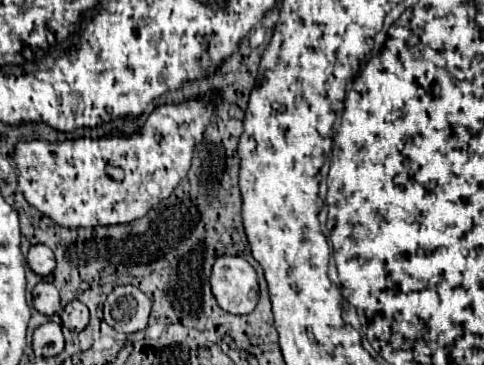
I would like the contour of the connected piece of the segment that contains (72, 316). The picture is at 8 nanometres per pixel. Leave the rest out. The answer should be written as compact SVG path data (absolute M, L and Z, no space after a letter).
M75 299L63 309L61 321L63 321L63 327L67 327L69 331L83 331L89 323L89 309Z

